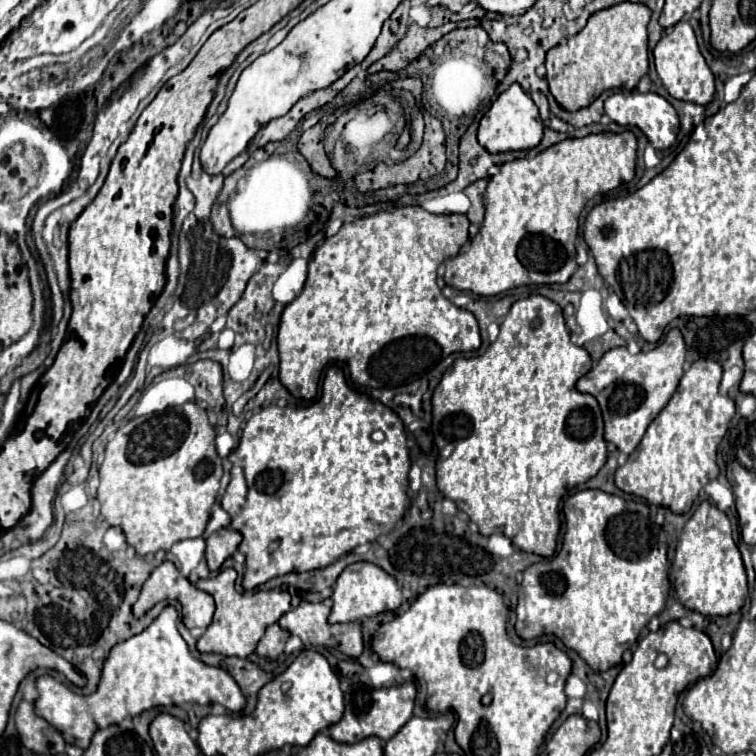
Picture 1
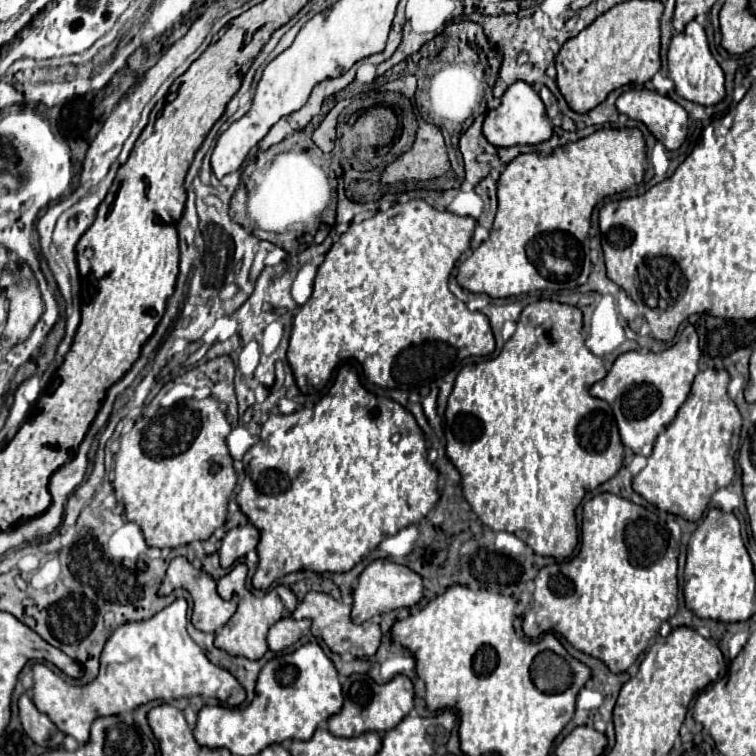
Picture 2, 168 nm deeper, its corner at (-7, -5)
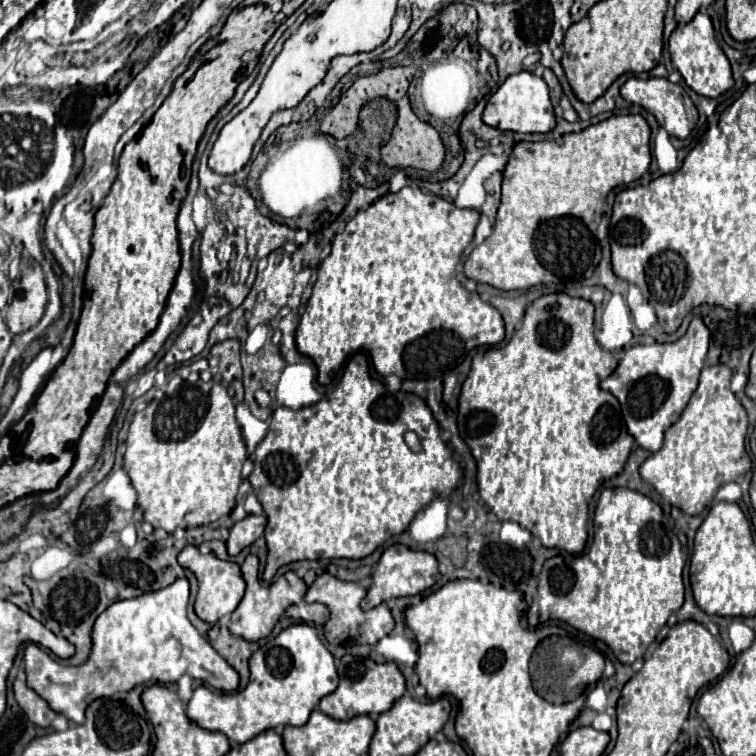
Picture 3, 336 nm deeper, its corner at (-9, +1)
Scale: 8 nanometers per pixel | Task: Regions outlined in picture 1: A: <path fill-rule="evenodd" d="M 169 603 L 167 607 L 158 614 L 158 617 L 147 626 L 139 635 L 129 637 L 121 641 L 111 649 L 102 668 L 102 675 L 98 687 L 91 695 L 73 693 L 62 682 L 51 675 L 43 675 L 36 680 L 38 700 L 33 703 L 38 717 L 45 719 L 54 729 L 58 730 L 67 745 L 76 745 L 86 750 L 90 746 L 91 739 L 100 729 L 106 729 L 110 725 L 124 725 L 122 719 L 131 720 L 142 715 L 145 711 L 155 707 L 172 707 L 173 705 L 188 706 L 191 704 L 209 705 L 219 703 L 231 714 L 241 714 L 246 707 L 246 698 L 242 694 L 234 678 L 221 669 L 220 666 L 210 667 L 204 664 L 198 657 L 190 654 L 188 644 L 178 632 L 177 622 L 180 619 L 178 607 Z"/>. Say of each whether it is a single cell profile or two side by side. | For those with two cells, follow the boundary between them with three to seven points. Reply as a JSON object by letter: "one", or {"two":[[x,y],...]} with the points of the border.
{"A":"one"}

